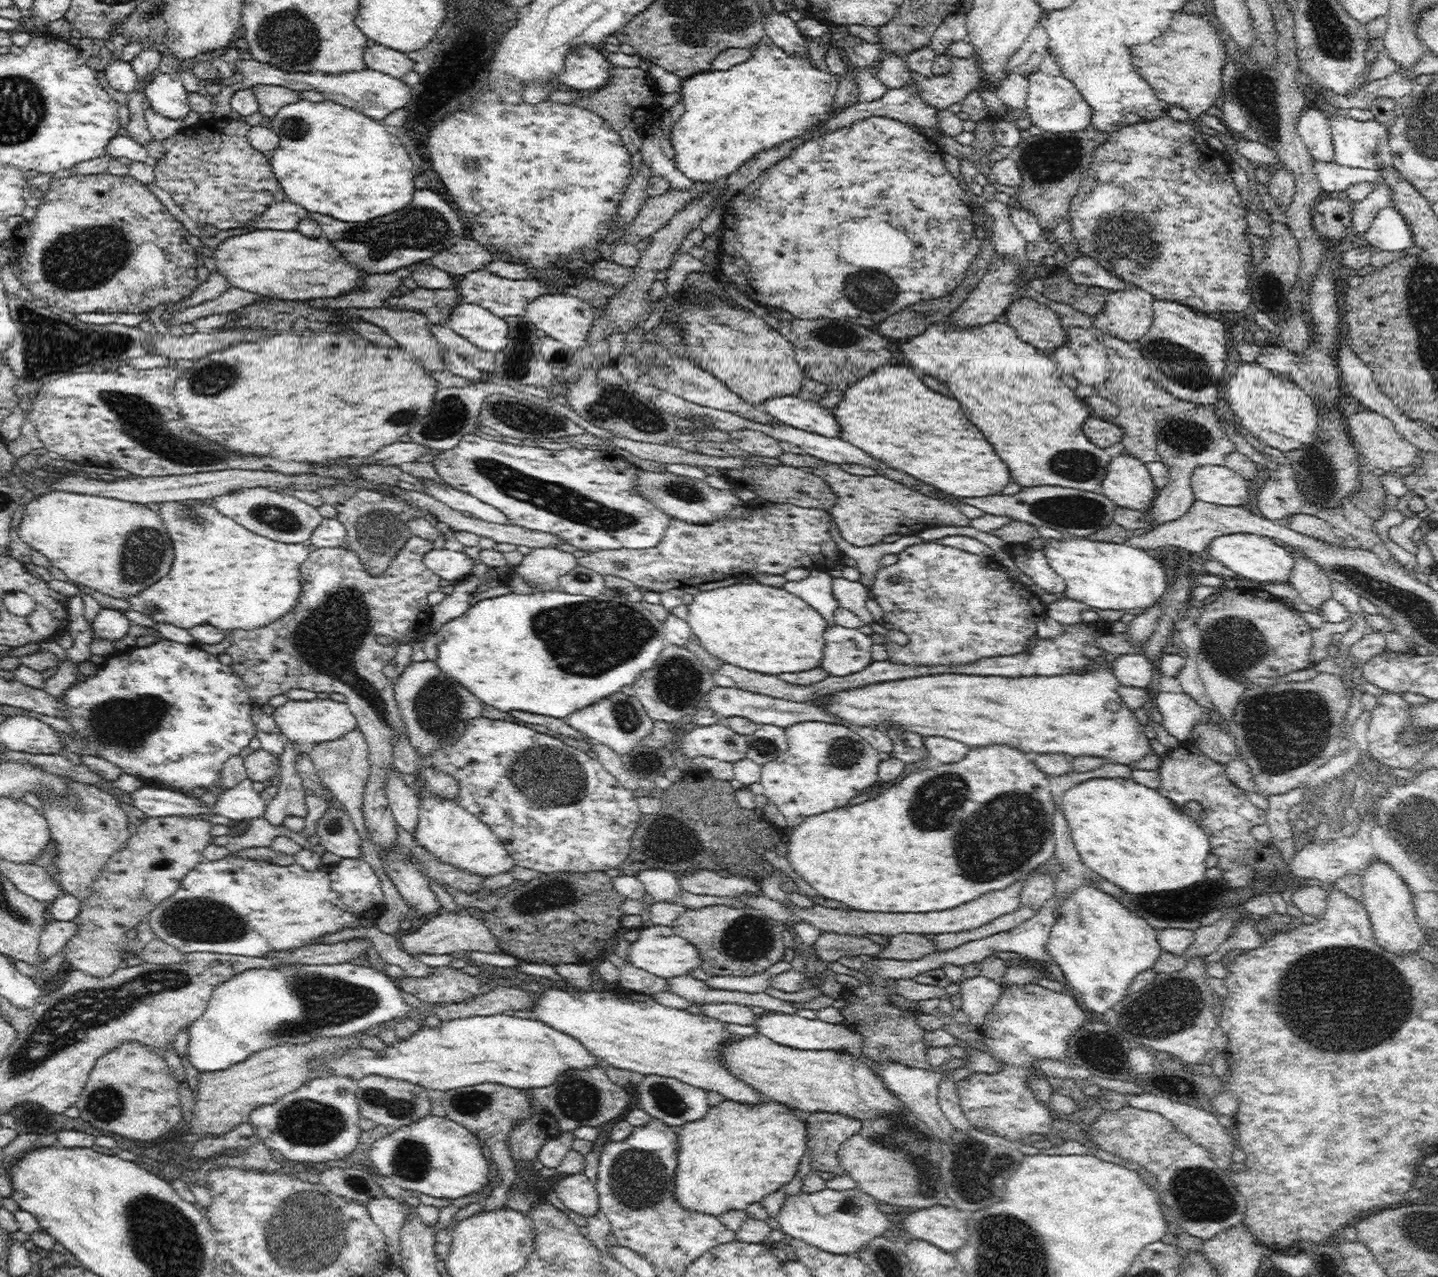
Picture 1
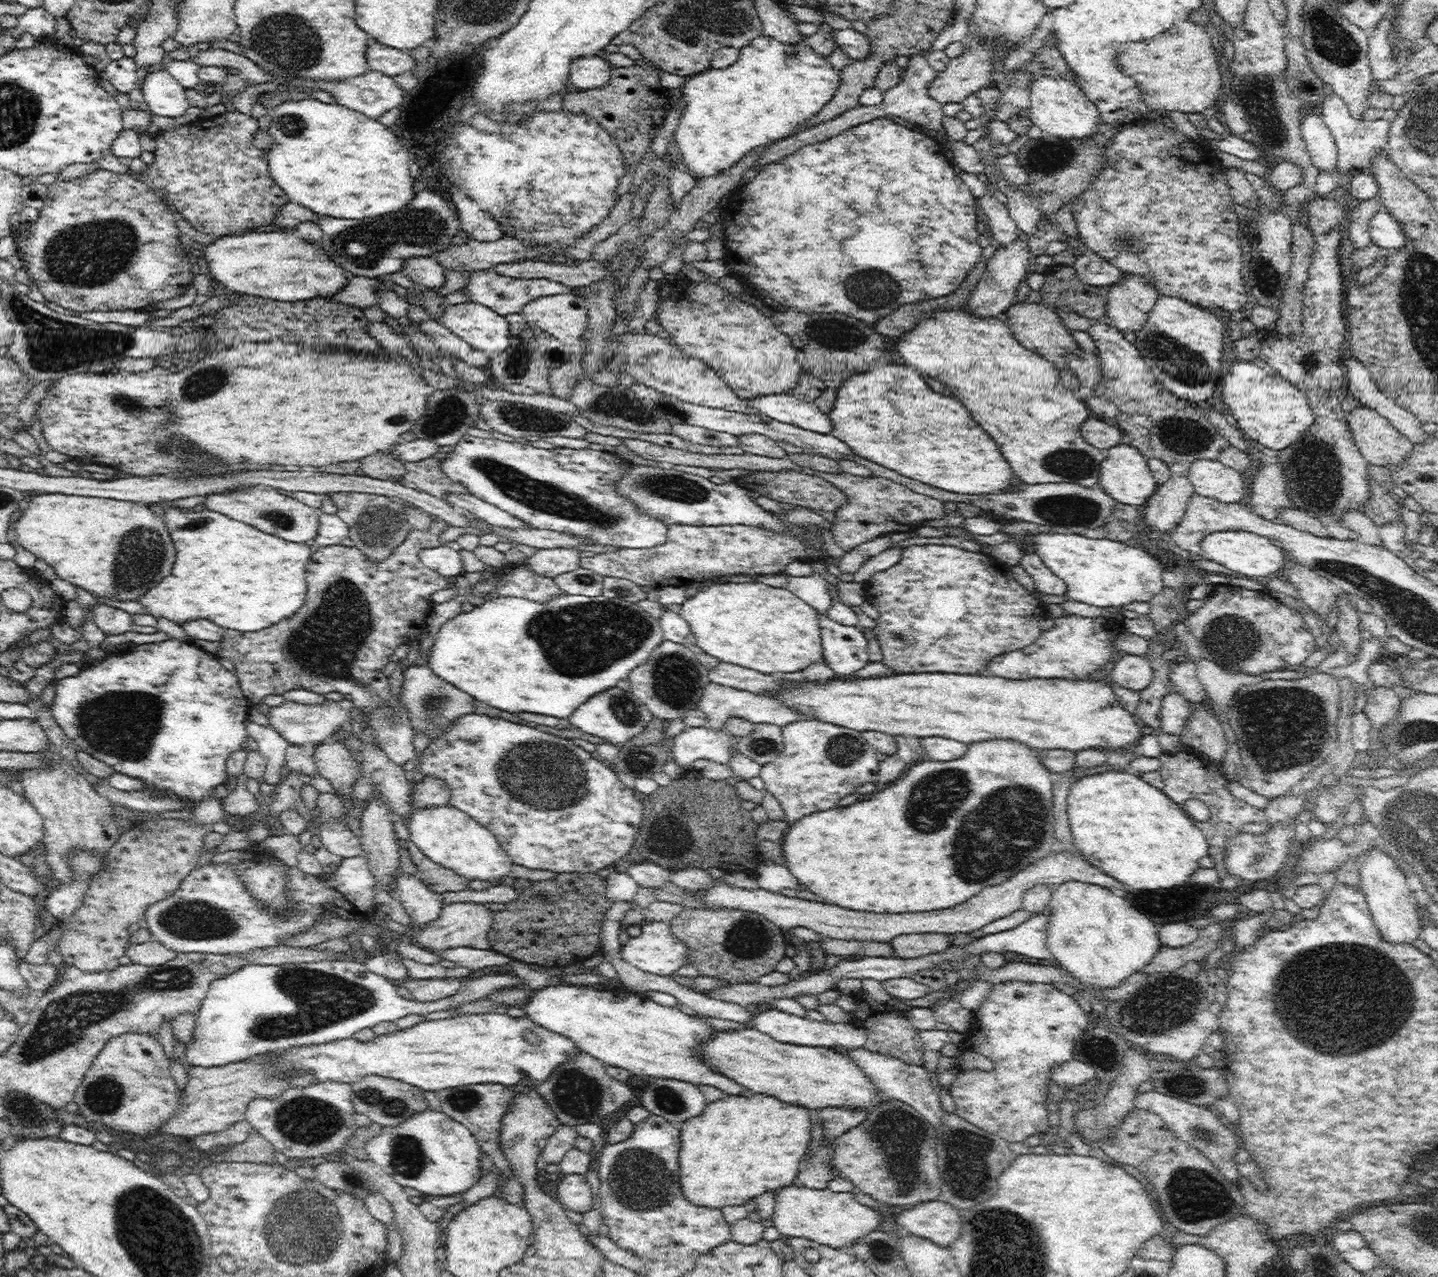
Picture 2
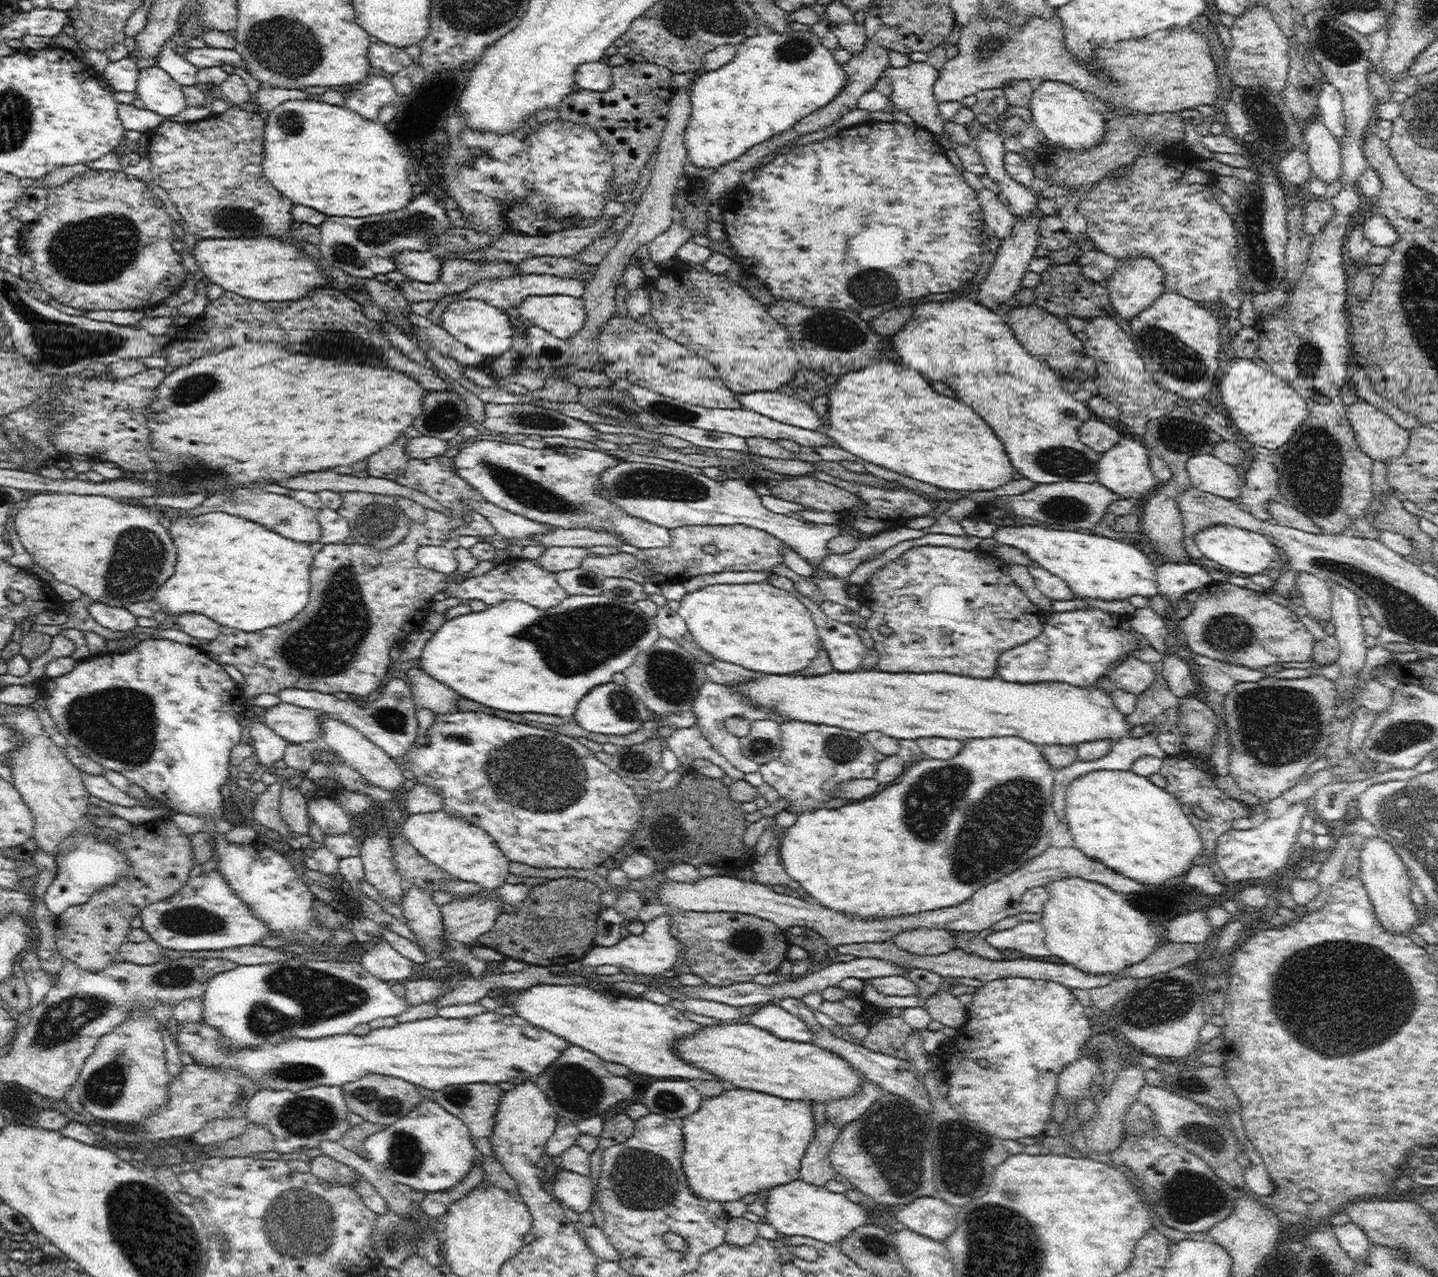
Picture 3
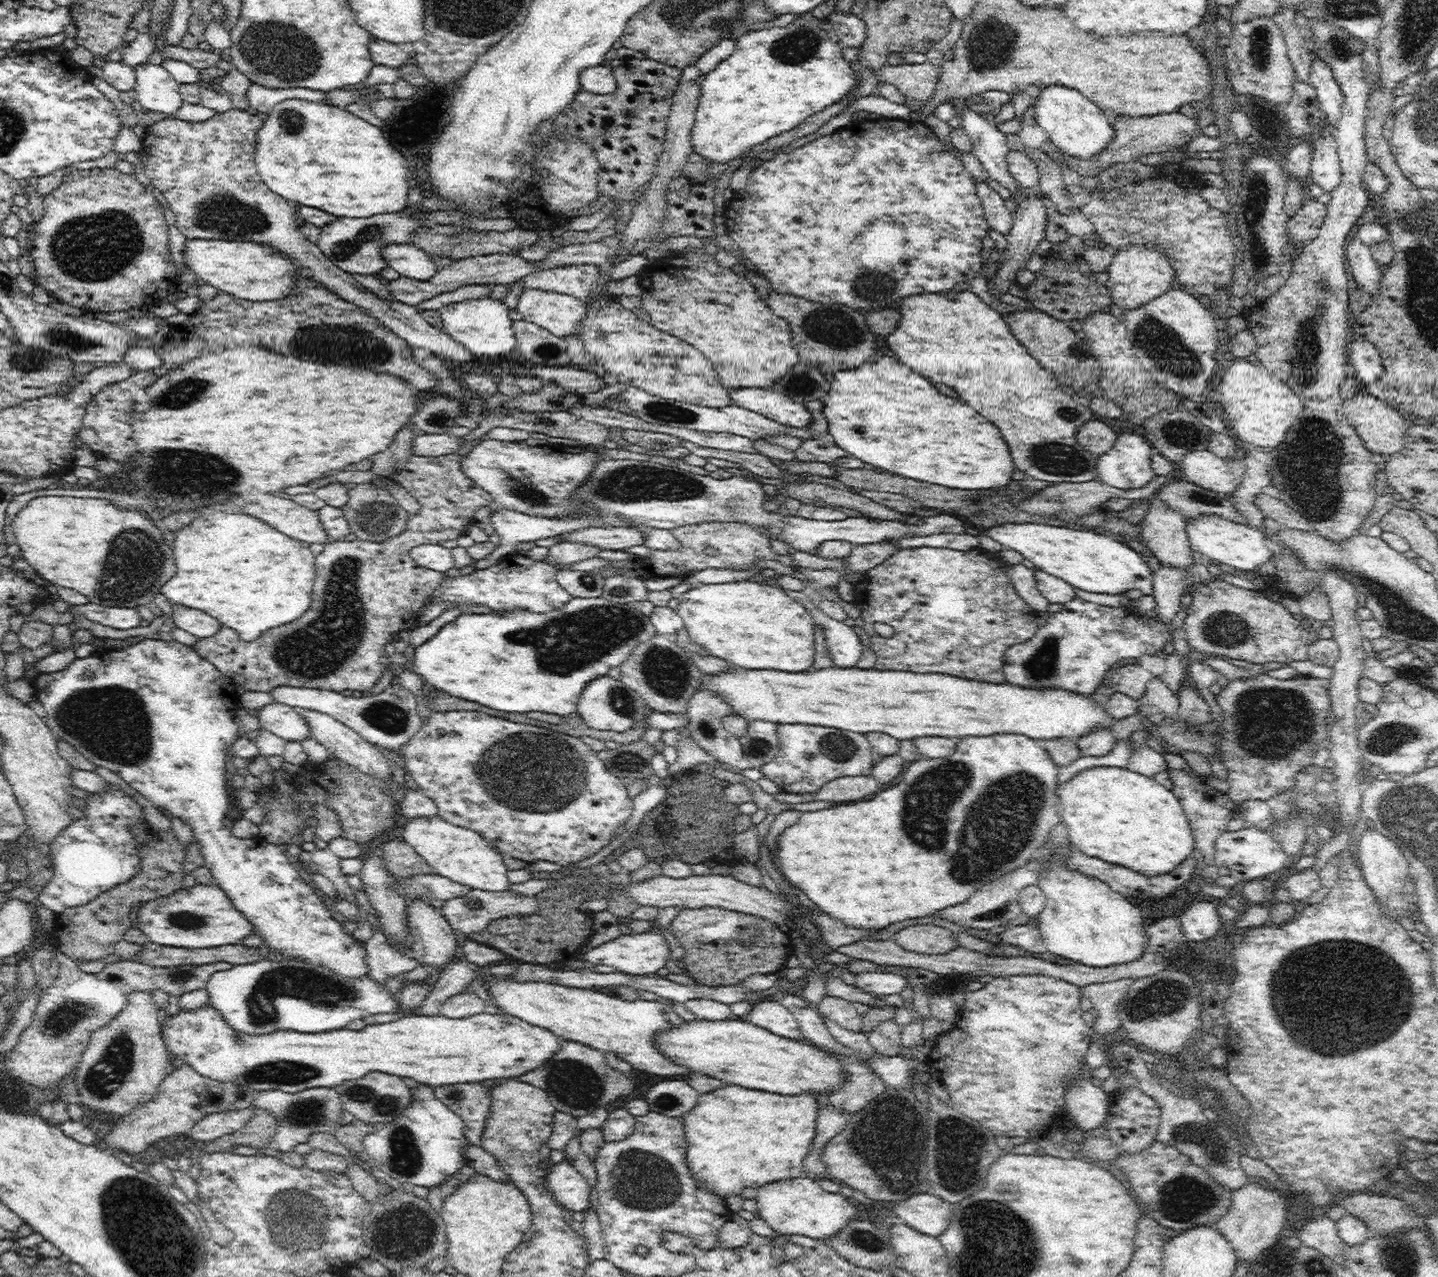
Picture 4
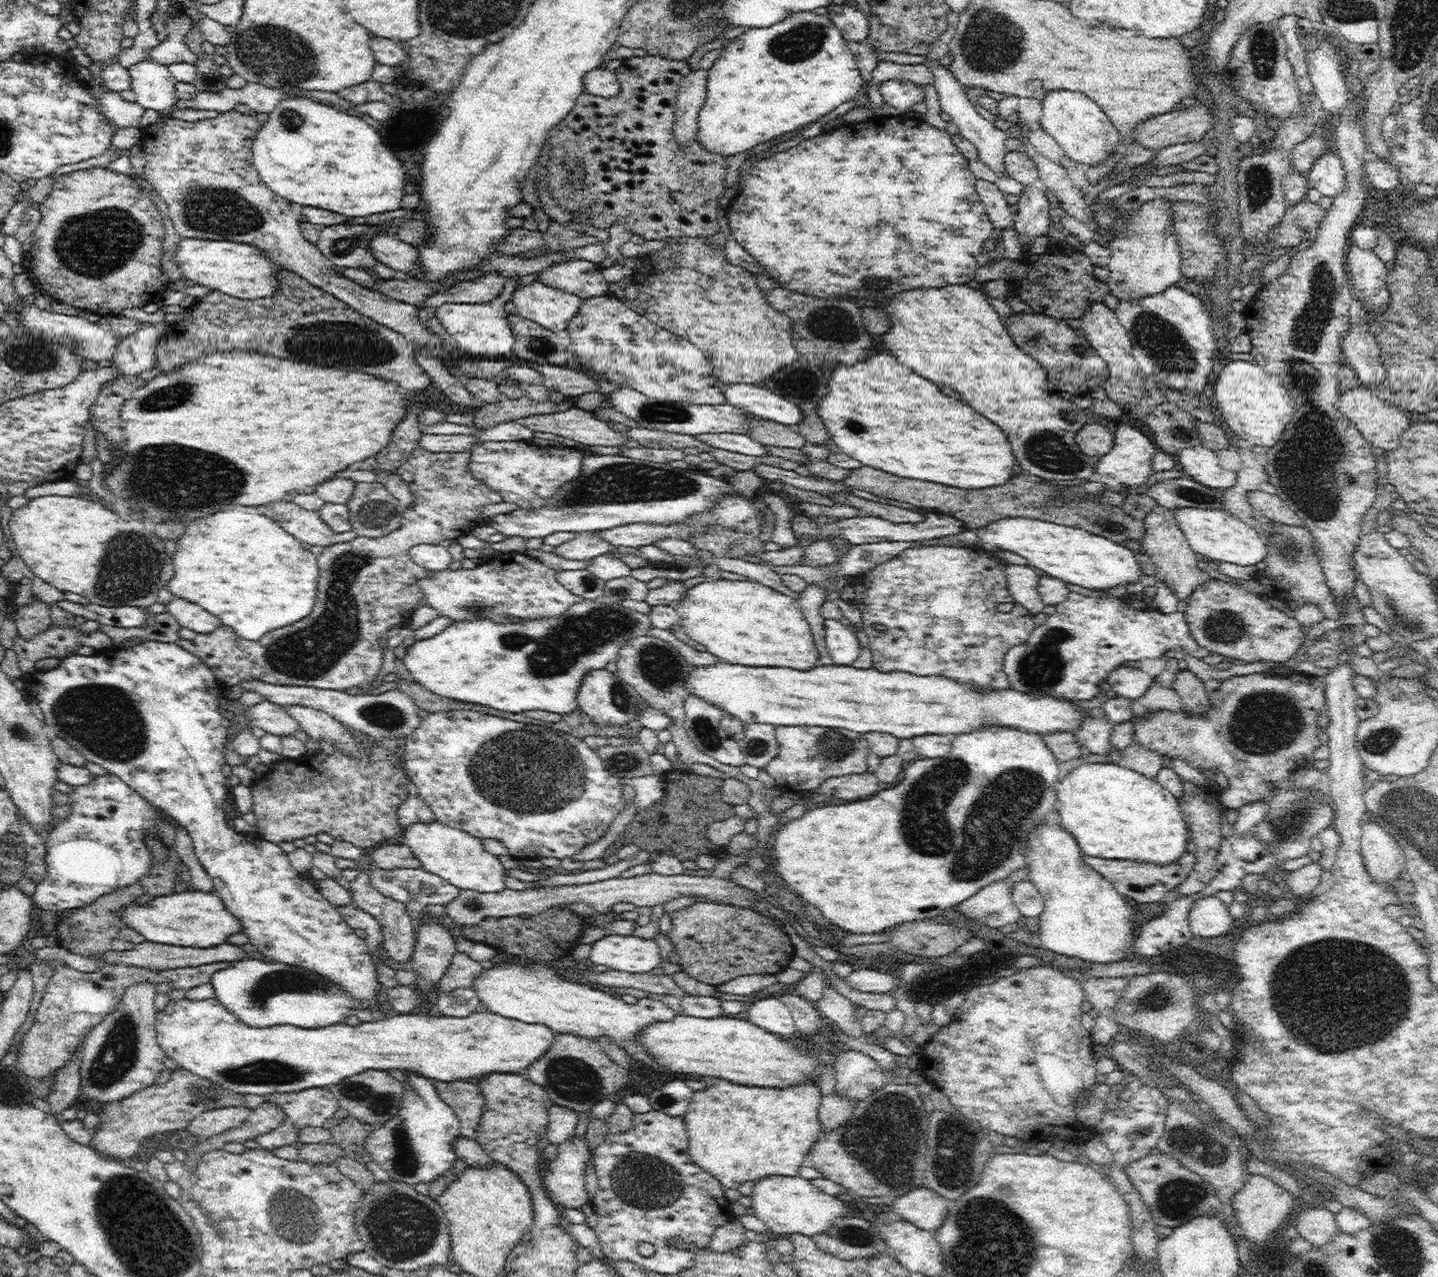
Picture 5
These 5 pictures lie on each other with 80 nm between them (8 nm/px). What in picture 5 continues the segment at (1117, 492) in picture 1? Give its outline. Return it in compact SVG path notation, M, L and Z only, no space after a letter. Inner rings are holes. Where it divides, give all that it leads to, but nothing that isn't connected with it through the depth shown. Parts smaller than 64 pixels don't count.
M1121 420L1115 431L1112 450L1109 450L1104 457L1096 461L1096 473L1100 475L1100 481L1112 491L1137 490L1141 484L1153 473L1152 458L1158 450L1153 440L1136 429L1132 422Z

